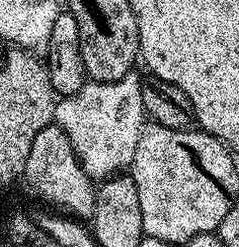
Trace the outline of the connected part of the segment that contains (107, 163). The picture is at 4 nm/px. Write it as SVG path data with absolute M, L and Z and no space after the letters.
M130 73L110 83L85 82L79 93L58 98L53 123L67 133L71 149L79 157L83 169L94 181L112 179L132 168L135 145L139 145L141 128L147 122L143 105L142 76Z

